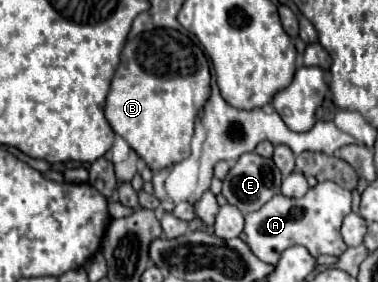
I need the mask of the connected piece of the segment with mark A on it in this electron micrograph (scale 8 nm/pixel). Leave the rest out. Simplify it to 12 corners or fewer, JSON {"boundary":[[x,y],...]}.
{"boundary":[[333,181],[275,195],[245,215],[241,239],[275,265],[303,245],[339,257],[351,193]]}

